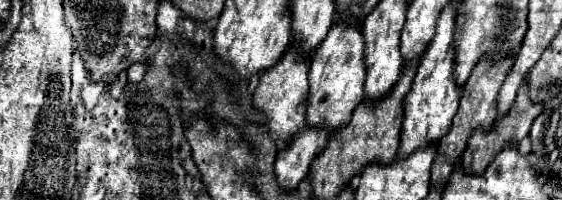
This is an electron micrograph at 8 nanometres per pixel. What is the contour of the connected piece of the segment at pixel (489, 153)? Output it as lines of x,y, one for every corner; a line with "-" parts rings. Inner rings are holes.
526,83
520,87
518,91
518,97
512,105
512,109
506,113
506,117
502,117
500,121
496,121
496,125
492,127
492,131
474,131
464,155
462,155
462,169
466,173
472,173
472,175
482,175
488,167
488,163
494,161
494,157
506,147
506,145
518,145
530,131
530,125
532,121
542,113
542,105
534,105
530,103
530,99
526,97

